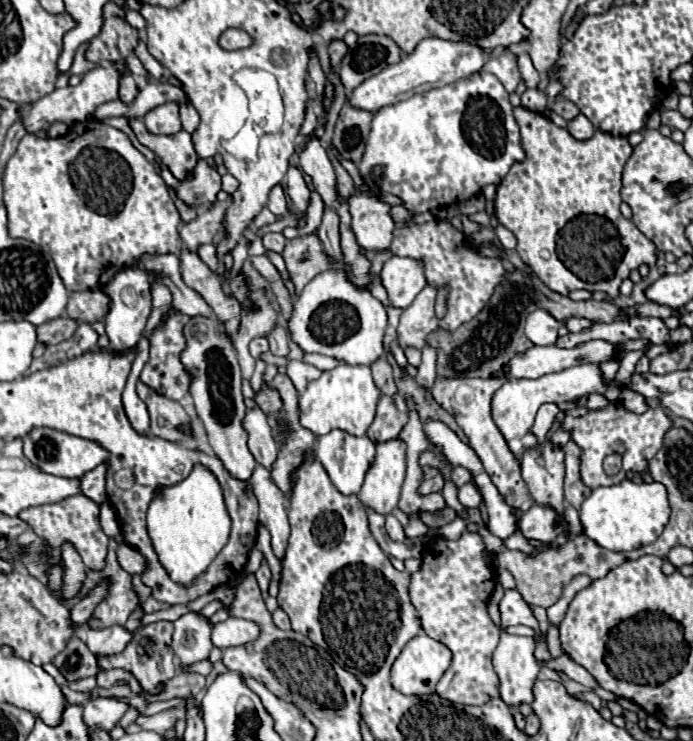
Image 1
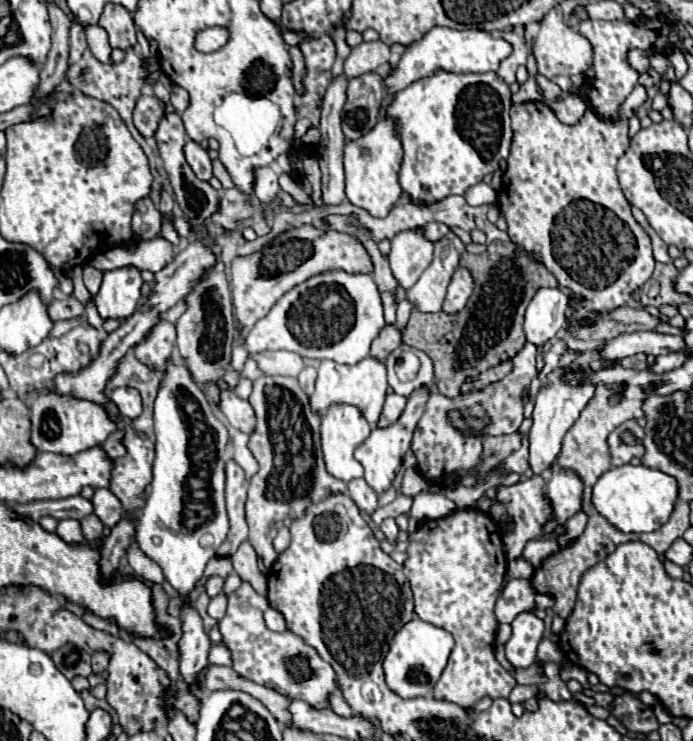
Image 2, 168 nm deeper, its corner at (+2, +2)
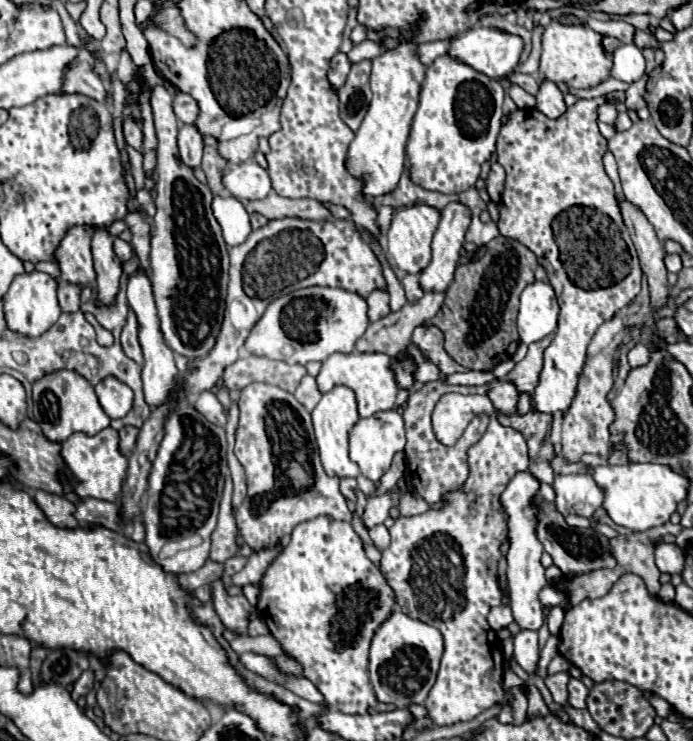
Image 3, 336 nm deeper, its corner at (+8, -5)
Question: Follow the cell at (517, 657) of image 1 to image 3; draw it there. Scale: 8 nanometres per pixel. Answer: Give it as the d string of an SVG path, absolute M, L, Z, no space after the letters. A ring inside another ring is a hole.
M520 471L512 477L512 481L506 485L500 502L506 517L508 517L508 589L510 589L510 599L512 599L512 613L514 619L522 629L534 629L538 631L540 625L544 623L544 613L542 613L542 603L538 599L540 589L546 585L544 577L544 567L540 563L540 557L544 553L542 543L538 541L536 527L538 527L538 507L534 505L534 497L538 495L540 481L530 473L530 471Z

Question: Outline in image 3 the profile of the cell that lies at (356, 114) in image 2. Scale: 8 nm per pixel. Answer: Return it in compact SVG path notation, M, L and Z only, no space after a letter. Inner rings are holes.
M368 59L354 63L344 87L340 87L340 117L342 121L356 131L368 111L372 91L370 91L370 67L372 63Z

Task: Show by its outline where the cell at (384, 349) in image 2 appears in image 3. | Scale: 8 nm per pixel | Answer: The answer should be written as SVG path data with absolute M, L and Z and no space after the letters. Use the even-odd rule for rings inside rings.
M430 291L420 301L406 303L400 311L396 311L392 315L386 315L380 321L370 323L366 333L356 341L356 351L360 351L360 353L386 353L386 355L396 357L410 343L414 327L420 325L422 321L430 321L440 311L444 299L446 299L446 291Z

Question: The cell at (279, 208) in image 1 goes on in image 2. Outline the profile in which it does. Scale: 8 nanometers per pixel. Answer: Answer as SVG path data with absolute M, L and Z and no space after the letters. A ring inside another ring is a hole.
M270 166L258 168L256 170L256 180L254 180L254 194L256 194L256 198L262 200L264 204L270 204L276 198L278 190L280 190L278 174Z

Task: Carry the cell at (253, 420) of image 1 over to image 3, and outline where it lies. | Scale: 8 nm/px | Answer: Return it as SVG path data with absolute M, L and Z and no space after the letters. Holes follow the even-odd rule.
M210 391L200 393L198 399L194 401L194 407L196 407L196 411L200 411L210 423L216 423L216 425L220 425L220 427L226 425L226 415L224 415L222 405L220 405L220 401L216 399L214 393L210 393Z

